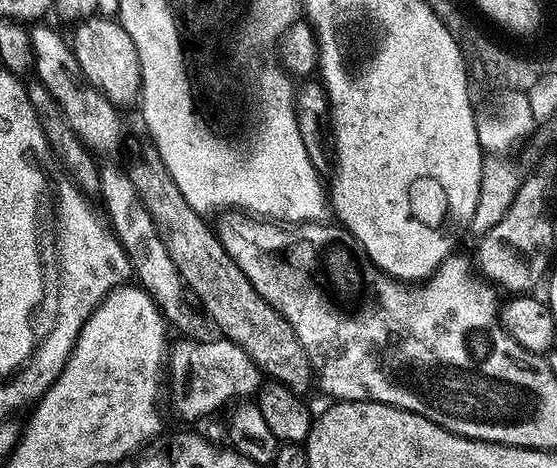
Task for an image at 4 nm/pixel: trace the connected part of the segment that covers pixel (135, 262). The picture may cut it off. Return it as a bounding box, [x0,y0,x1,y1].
[99,165,213,340]

